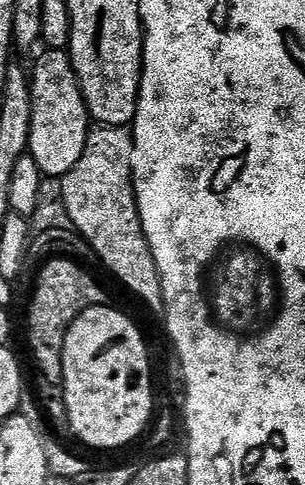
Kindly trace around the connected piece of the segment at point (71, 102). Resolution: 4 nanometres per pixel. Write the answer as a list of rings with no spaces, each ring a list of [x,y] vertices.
[[[47,50],[30,73],[33,126],[29,154],[37,162],[40,173],[47,178],[68,176],[81,162],[89,131],[87,103],[71,65],[70,55],[63,50]]]

